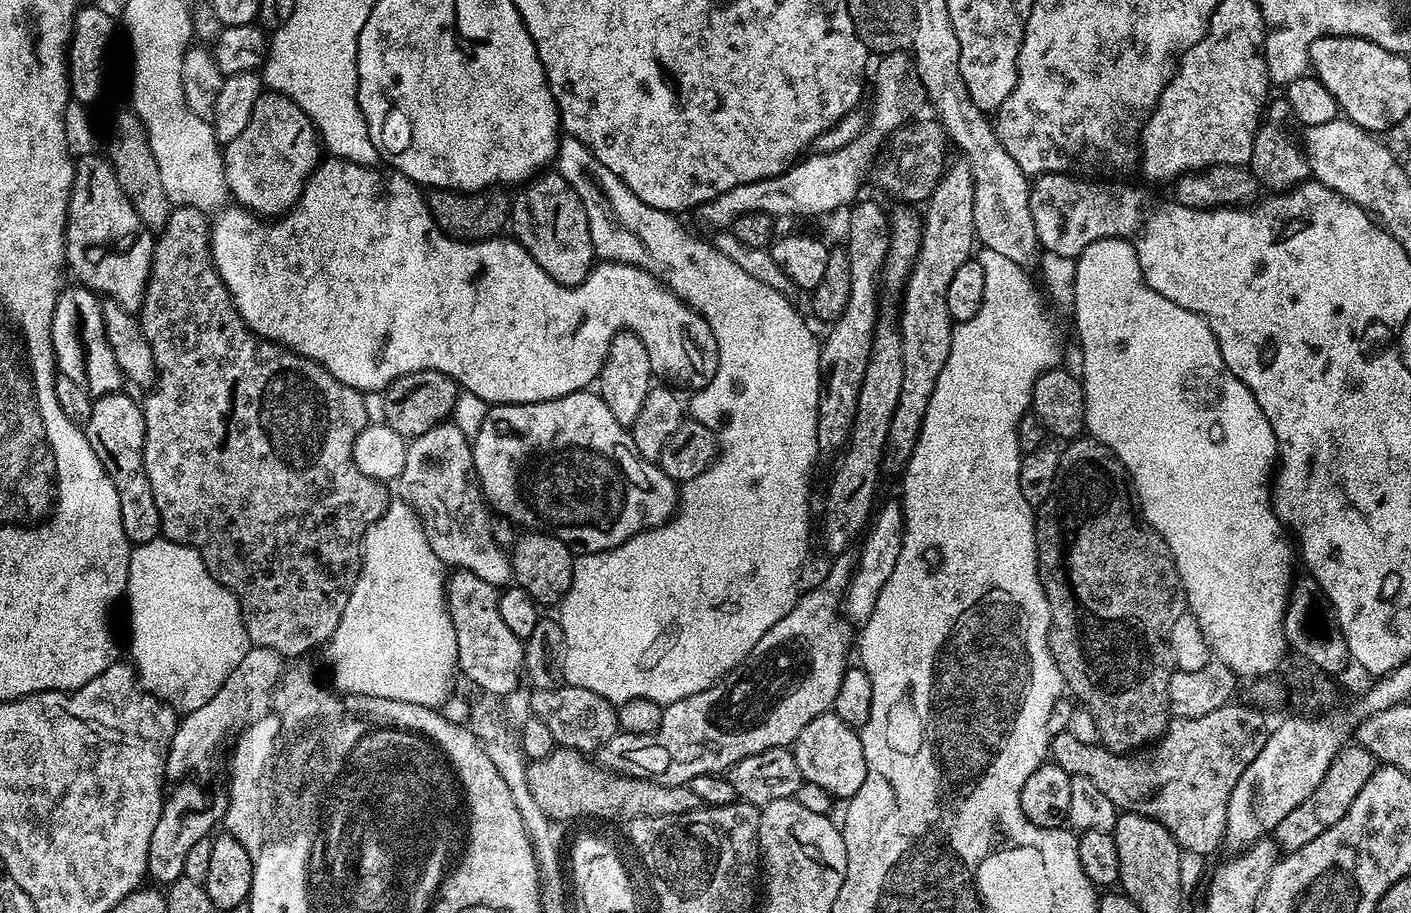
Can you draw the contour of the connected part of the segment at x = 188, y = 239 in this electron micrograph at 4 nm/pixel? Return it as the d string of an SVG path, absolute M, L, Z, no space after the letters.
M173 207L166 226L155 237L148 285L144 287L144 301L140 304L138 319L140 329L146 334L146 342L150 342L156 363L155 385L145 395L149 396L142 400L144 469L154 494L154 506L158 506L163 539L195 548L209 574L223 588L230 590L230 594L234 594L244 619L249 645L274 650L281 658L300 658L303 652L319 644L327 645L338 630L338 622L342 622L342 610L346 610L346 602L350 602L352 587L356 585L366 530L384 516L390 503L389 485L362 474L362 470L354 466L352 443L369 423L365 393L346 386L307 356L299 356L283 344L257 336L245 324L243 318L236 313L232 296L212 260L209 217L197 208Z

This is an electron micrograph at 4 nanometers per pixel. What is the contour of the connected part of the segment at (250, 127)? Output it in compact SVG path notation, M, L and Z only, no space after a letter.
M265 91L250 114L250 122L246 122L246 130L222 152L231 199L261 218L279 218L295 206L321 156L322 145L311 118L289 96Z

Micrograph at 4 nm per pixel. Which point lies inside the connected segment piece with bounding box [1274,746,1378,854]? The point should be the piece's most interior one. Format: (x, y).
(1352, 767)

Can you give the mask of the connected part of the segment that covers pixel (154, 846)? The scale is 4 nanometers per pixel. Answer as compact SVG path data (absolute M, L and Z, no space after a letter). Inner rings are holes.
M180 782L175 785L176 788L167 793L164 808L160 811L158 826L154 826L154 834L150 834L150 850L148 851L148 871L149 877L153 876L155 883L160 886L167 886L181 879L184 875L186 866L186 854L192 849L197 842L209 839L213 835L212 827L219 825L226 814L228 805L228 794L223 787L220 788L203 788L196 782Z

